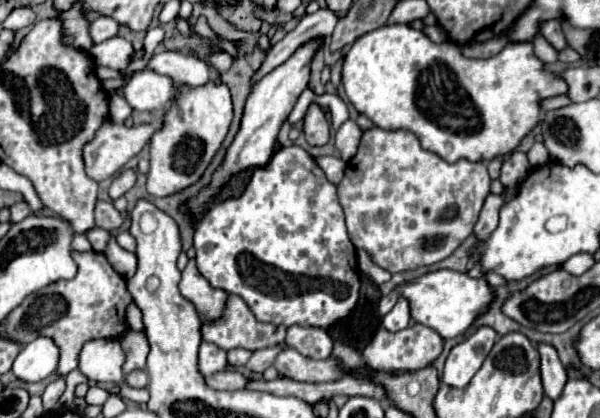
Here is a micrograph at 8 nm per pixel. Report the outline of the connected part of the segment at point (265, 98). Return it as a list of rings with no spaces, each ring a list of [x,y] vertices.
[[[322,38],[316,40],[308,40],[308,44],[302,44],[284,64],[280,64],[278,68],[274,68],[268,76],[264,76],[260,82],[256,82],[256,86],[252,88],[248,100],[246,100],[246,108],[244,108],[244,116],[242,116],[242,124],[240,130],[234,138],[234,142],[230,144],[224,164],[216,170],[212,184],[208,188],[204,188],[192,202],[188,202],[188,212],[196,218],[200,218],[206,210],[206,204],[210,202],[210,198],[220,190],[220,186],[224,182],[228,182],[228,178],[244,168],[254,168],[254,166],[264,166],[268,164],[272,150],[274,150],[274,142],[278,136],[278,130],[282,126],[282,122],[288,118],[290,110],[294,108],[300,92],[308,86],[308,78],[310,78],[310,64],[314,54],[324,46]]]

